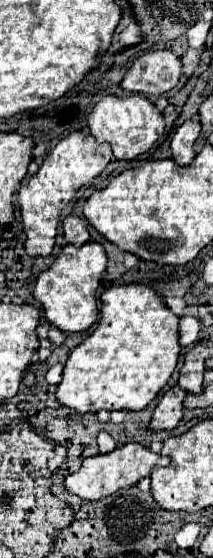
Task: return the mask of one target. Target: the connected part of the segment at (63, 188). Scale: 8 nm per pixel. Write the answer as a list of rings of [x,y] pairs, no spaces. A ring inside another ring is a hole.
[[[79,130],[63,138],[45,158],[39,172],[17,192],[17,202],[27,234],[25,250],[29,256],[49,256],[55,244],[61,210],[71,202],[75,192],[97,178],[111,162],[111,146],[99,144],[91,134]]]

